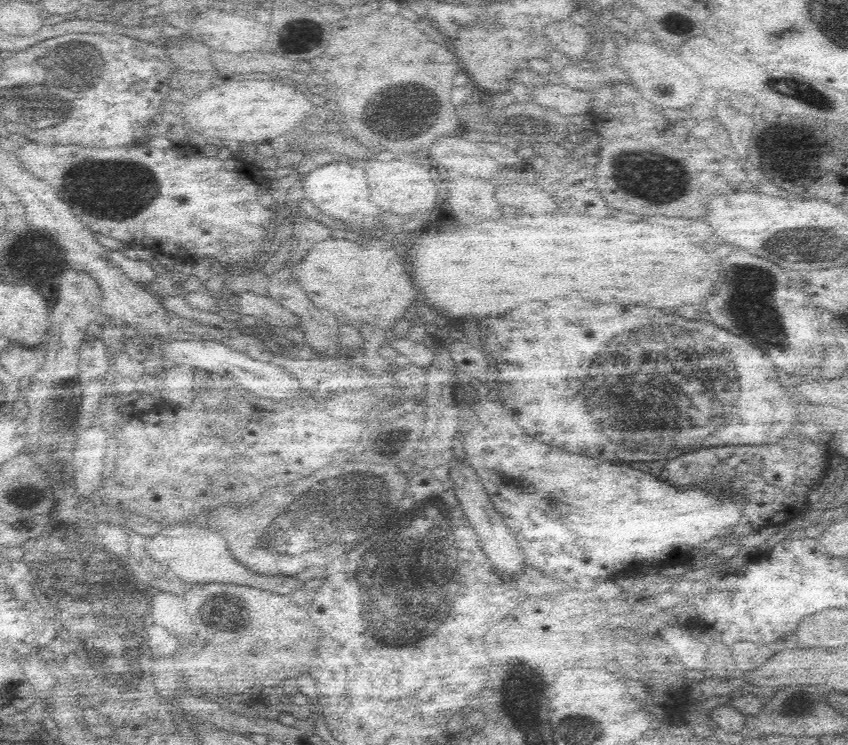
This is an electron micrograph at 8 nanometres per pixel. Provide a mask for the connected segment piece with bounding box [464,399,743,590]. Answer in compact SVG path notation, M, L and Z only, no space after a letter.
M479 400L474 410L478 424L464 436L464 454L468 464L476 470L494 508L502 512L504 522L526 554L526 562L570 586L578 582L578 588L586 590L598 580L606 580L616 572L640 566L644 560L670 560L674 556L688 554L702 542L710 546L714 544L710 538L716 538L722 530L736 526L742 515L742 497L730 498L730 494L712 496L700 488L676 490L668 482L660 482L646 472L602 462L598 458L568 454L536 442L518 428L500 402Z

